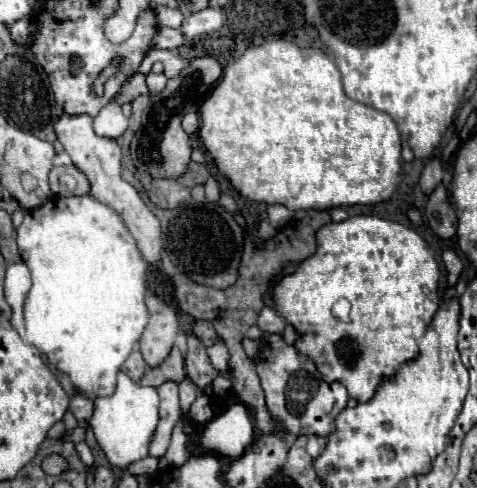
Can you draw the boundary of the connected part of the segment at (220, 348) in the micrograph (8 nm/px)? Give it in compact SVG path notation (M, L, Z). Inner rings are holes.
M218 339L210 349L208 349L208 357L212 361L212 365L220 371L220 373L226 373L228 371L228 349L224 345L222 339Z

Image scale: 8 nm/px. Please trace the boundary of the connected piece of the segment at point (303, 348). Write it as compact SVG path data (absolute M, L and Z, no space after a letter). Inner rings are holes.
M362 215L350 217L340 223L328 223L316 233L318 253L300 263L296 273L284 277L274 289L276 311L296 327L300 339L296 349L308 355L324 381L342 383L350 397L358 403L366 403L374 397L378 385L384 379L392 379L398 367L410 359L418 357L418 337L422 337L440 305L438 297L438 263L426 245L426 241L406 225L396 221ZM338 299L348 299L352 303L350 323L338 321L332 315L332 305Z

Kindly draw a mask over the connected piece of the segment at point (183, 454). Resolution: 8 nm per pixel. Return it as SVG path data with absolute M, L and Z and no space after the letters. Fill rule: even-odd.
M182 417L172 431L172 441L170 441L170 447L168 447L166 455L160 457L160 463L158 463L160 471L170 469L170 467L180 467L188 459L186 441L188 441L188 435L184 433L184 417Z

